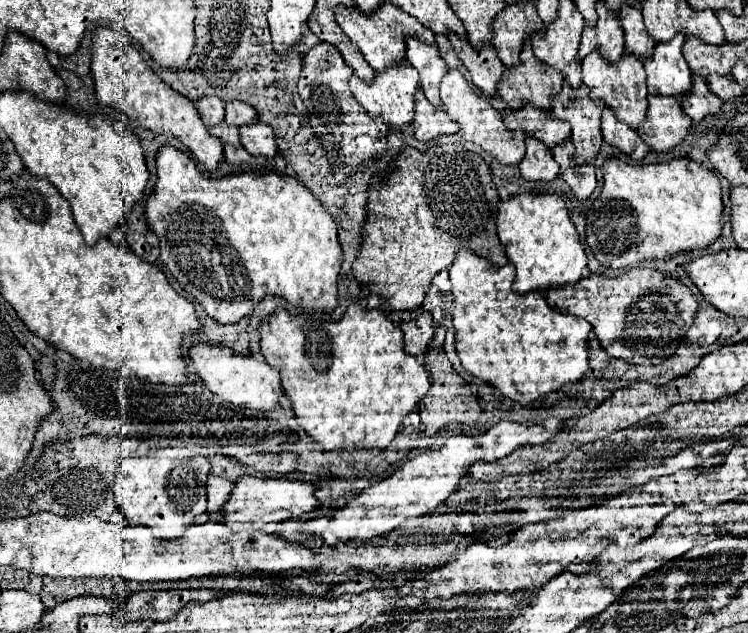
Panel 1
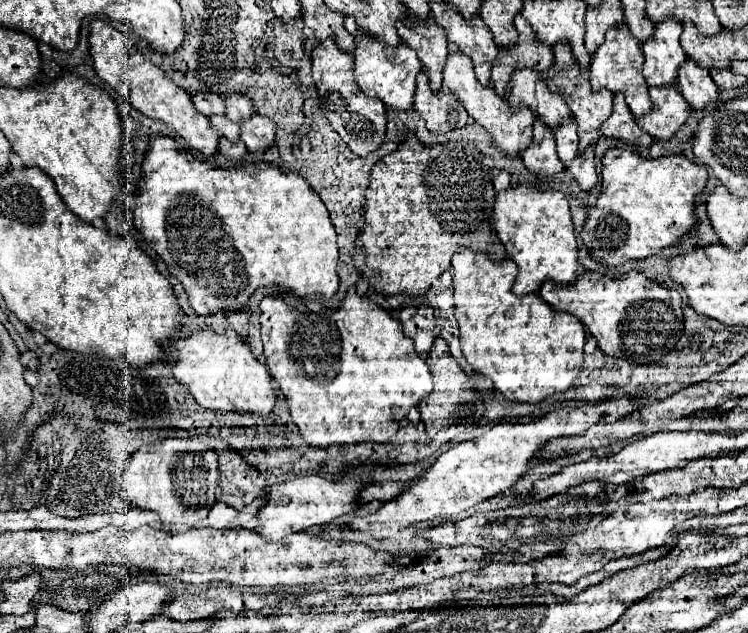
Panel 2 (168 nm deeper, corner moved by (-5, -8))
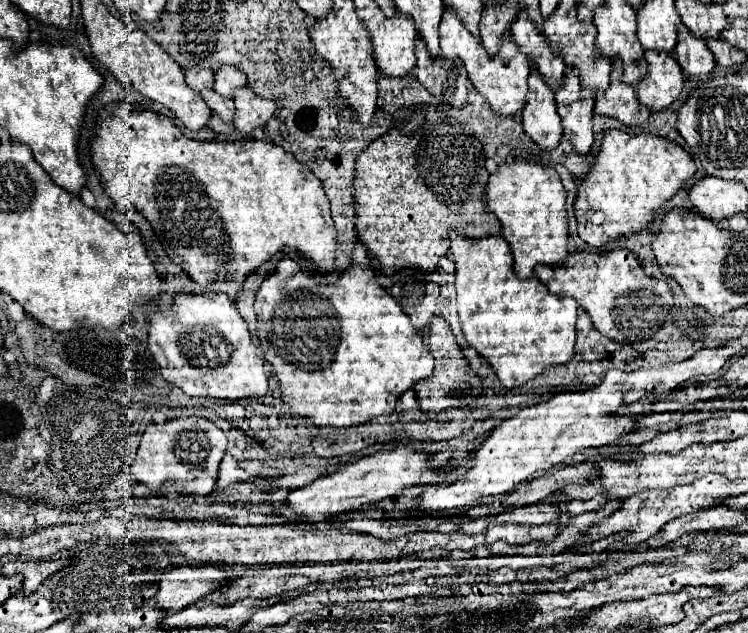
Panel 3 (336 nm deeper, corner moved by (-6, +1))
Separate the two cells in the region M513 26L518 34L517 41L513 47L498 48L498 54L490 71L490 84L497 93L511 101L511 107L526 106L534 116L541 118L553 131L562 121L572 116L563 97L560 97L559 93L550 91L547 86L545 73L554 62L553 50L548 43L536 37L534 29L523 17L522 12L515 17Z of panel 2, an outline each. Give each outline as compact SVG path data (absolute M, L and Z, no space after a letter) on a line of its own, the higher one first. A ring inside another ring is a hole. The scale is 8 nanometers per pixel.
M519 12L513 22L517 41L513 47L498 48L495 62L490 71L490 84L495 91L508 98L510 93L511 74L515 68L535 68L536 71L547 73L554 62L553 50L548 43L536 37L534 29Z
M515 68L511 74L510 100L511 107L526 106L534 116L541 118L553 131L562 121L572 116L571 110L559 93L550 91L545 73L535 68Z

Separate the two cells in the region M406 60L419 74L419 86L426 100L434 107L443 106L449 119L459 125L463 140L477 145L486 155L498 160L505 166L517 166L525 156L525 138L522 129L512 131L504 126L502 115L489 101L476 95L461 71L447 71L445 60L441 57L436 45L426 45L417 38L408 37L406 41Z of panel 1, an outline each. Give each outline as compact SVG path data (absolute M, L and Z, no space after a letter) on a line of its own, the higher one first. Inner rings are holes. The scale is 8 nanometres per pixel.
M408 37L406 41L406 60L419 74L419 86L426 96L426 100L441 106L439 89L442 77L447 73L445 60L441 57L436 45L426 45L417 38Z
M453 69L447 71L442 77L439 89L441 97L441 106L446 110L449 119L459 125L463 140L470 144L477 145L486 155L498 160L499 164L505 166L517 166L522 162L525 156L525 138L522 129L512 131L504 126L502 115L497 111L489 101L476 95L471 85L463 76L461 71Z

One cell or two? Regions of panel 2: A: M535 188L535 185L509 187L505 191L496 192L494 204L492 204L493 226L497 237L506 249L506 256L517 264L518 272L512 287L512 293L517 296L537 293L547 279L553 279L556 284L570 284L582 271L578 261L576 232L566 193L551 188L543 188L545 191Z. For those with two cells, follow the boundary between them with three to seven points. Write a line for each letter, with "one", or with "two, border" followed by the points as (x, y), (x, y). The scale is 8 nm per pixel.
A: one

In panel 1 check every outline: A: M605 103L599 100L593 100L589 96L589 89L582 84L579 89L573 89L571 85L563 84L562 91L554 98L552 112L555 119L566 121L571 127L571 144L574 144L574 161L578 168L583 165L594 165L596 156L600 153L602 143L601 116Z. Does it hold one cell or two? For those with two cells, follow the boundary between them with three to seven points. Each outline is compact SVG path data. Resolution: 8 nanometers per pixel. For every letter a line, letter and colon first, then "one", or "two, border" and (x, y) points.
A: one

